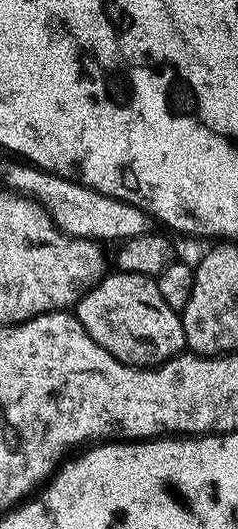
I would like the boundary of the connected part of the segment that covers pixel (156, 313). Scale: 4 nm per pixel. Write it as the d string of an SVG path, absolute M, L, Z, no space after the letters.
M107 272L97 285L82 294L76 316L95 343L125 365L161 367L186 349L179 310L164 303L155 278L139 273Z

